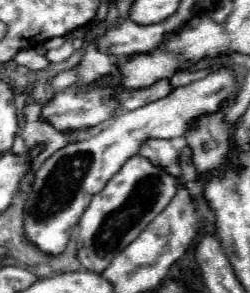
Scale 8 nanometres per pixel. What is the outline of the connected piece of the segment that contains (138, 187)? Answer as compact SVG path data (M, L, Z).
M133 156L125 166L107 182L107 186L93 196L89 208L77 226L77 258L81 266L89 272L101 274L107 264L131 244L139 232L171 202L179 188L179 180L165 174L161 168L153 166L143 156Z

